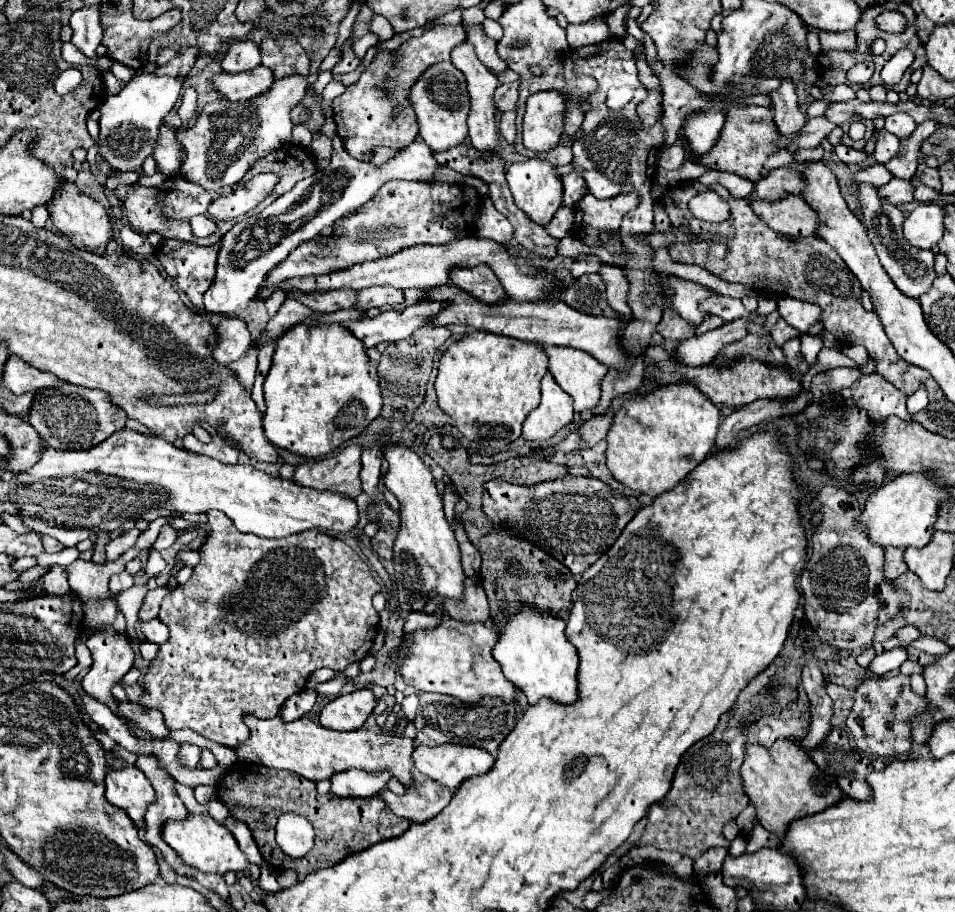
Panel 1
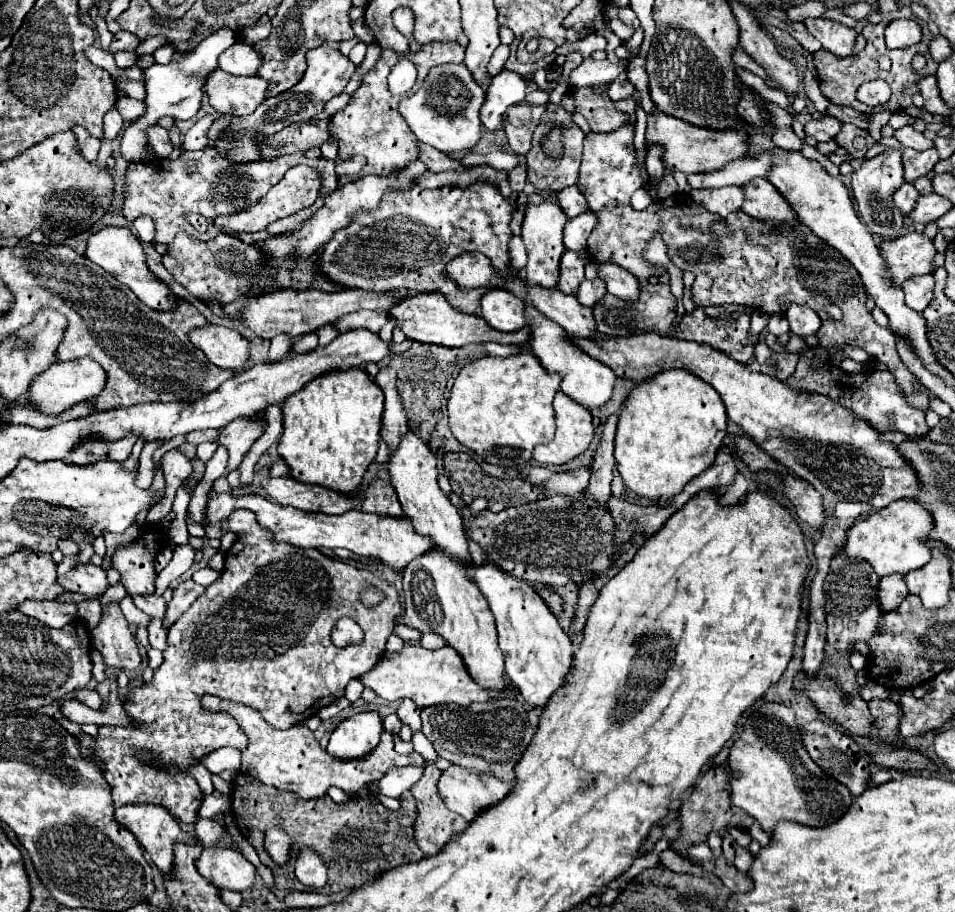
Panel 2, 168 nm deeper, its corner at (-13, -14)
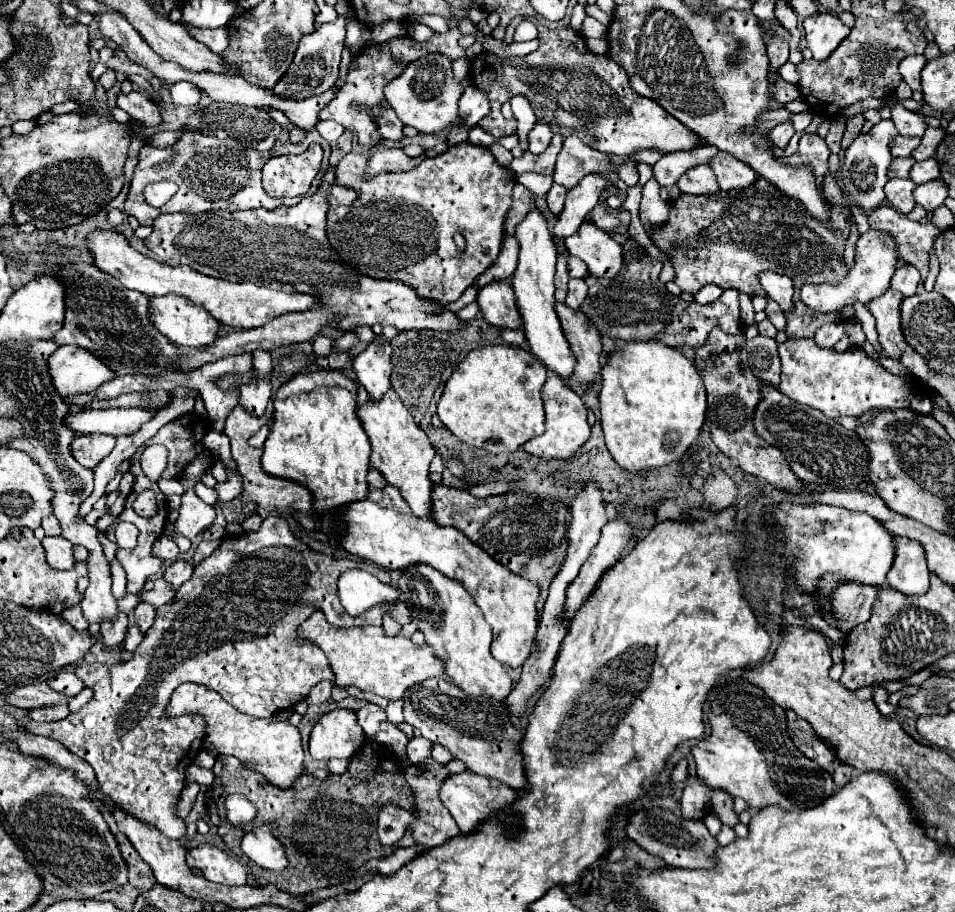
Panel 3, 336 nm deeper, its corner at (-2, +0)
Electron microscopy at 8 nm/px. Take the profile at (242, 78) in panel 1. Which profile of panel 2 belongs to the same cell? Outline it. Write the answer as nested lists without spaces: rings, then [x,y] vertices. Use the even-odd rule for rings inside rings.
[[[216,68],[204,86],[210,106],[216,112],[244,116],[252,114],[266,100],[268,82],[260,76],[232,76]]]

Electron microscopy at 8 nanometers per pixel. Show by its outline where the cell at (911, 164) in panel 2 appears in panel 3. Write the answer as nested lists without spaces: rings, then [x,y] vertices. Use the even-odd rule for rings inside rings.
[[[897,136],[895,142],[891,144],[891,154],[895,158],[899,156],[911,156],[911,152],[919,146],[921,138],[905,138],[905,136]]]

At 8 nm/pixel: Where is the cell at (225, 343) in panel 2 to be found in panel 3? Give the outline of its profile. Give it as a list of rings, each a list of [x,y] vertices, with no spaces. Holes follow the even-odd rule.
[[[163,296],[163,298],[149,298],[149,320],[151,324],[163,332],[165,338],[173,340],[177,346],[187,346],[187,348],[205,348],[217,338],[219,322],[199,304],[187,302],[183,296]]]

